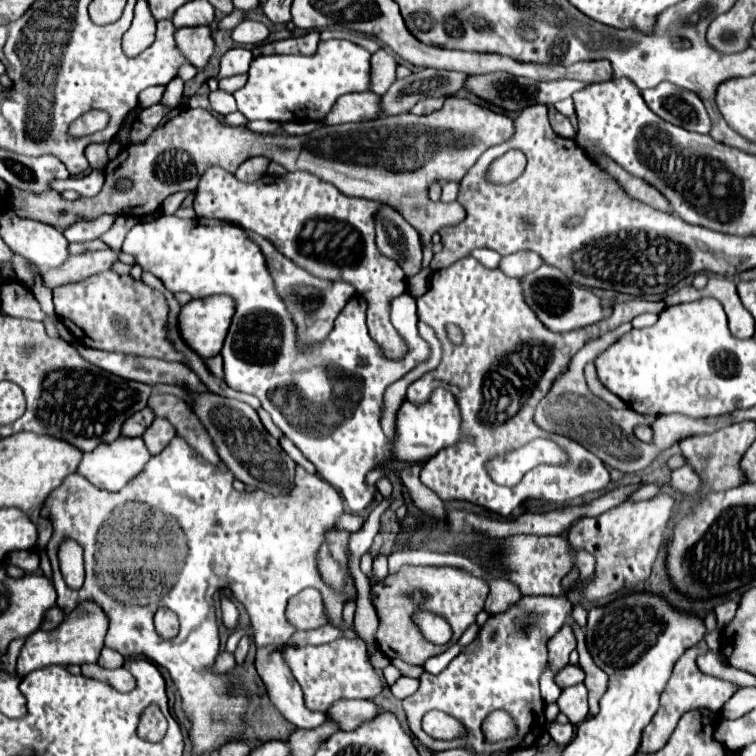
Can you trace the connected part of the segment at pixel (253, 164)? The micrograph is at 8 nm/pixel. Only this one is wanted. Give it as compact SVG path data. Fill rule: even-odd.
M254 157L254 159L248 159L244 165L240 165L238 169L236 169L236 179L238 181L244 181L244 183L250 183L250 181L256 181L256 179L260 179L264 173L266 173L266 169L268 169L268 159L266 157Z

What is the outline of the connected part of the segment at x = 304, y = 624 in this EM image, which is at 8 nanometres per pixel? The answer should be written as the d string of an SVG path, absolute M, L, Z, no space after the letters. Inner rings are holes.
M304 589L296 597L292 597L286 609L286 617L298 631L328 625L324 605L316 589Z

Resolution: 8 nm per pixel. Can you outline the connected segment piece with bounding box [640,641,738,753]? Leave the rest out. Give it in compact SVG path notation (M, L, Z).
M700 641L696 643L692 649L688 649L680 659L678 663L674 665L674 673L660 697L660 709L656 711L656 715L652 717L650 725L644 729L642 733L642 743L640 743L640 751L646 751L646 753L652 753L652 751L658 751L666 741L668 737L672 735L678 719L686 713L686 711L692 711L692 709L700 709L700 707L710 707L712 711L720 711L724 707L724 703L738 691L738 685L734 683L728 683L728 681L722 681L718 677L710 677L710 675L704 675L698 665L696 665L696 657L706 653L708 647L706 647L706 641Z

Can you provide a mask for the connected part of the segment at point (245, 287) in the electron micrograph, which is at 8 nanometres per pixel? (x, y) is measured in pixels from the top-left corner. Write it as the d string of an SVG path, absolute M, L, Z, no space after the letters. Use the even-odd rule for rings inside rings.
M160 215L158 219L150 223L138 223L134 225L122 245L124 253L134 255L136 265L142 267L142 271L148 271L156 275L164 287L172 293L186 291L194 299L200 299L202 295L228 295L236 301L232 325L228 329L224 347L222 347L222 357L224 357L224 373L226 373L226 383L228 387L244 393L252 393L262 401L262 407L270 413L272 421L282 429L282 433L302 451L302 455L316 467L316 471L332 483L344 497L344 501L350 511L360 513L364 507L368 507L374 499L374 487L364 483L364 477L370 469L376 465L384 463L386 457L390 455L390 445L386 435L380 429L380 407L382 407L382 397L388 385L404 377L410 369L414 369L420 361L424 361L430 353L428 343L418 335L416 323L416 299L410 297L408 293L402 293L392 301L390 309L390 319L398 335L406 341L406 355L398 361L388 359L378 343L370 339L368 329L366 329L366 301L358 295L352 297L342 313L336 319L336 329L328 335L328 339L320 345L312 345L304 351L300 351L298 341L296 341L296 325L286 311L282 299L276 295L272 277L266 267L264 253L260 247L246 237L246 233L224 221L216 219L180 219L176 215ZM364 357L368 361L366 367L358 365L358 359Z

